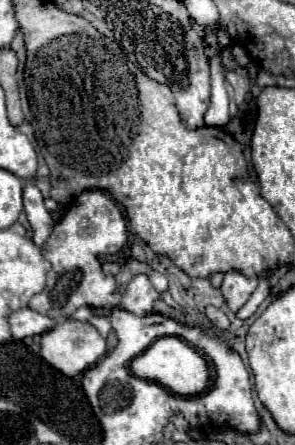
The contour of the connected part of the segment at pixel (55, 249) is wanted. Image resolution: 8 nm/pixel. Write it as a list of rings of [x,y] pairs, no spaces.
[[[84,191],[80,197],[76,197],[70,211],[54,227],[52,235],[42,245],[42,257],[52,267],[48,271],[46,287],[30,299],[28,307],[52,319],[66,319],[84,305],[104,309],[120,305],[138,317],[150,315],[154,301],[160,297],[160,293],[152,287],[150,279],[146,275],[136,275],[120,293],[116,287],[116,275],[120,271],[120,265],[100,259],[102,253],[118,253],[126,243],[126,219],[118,203],[106,191]]]

